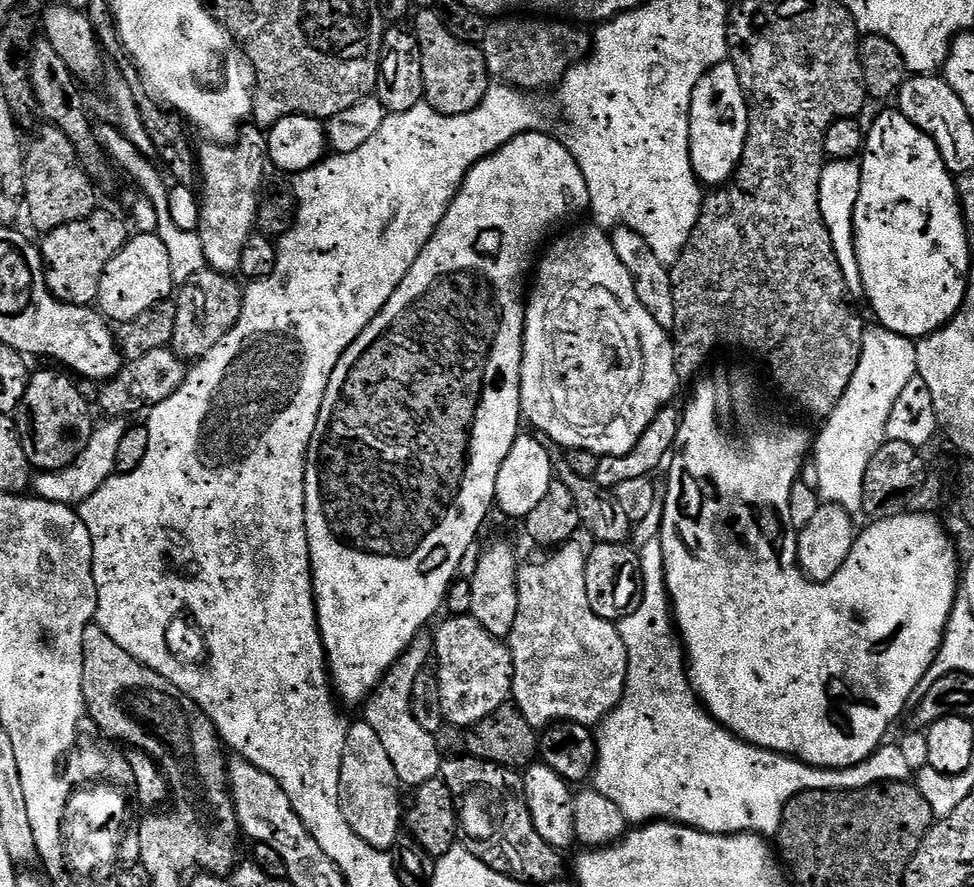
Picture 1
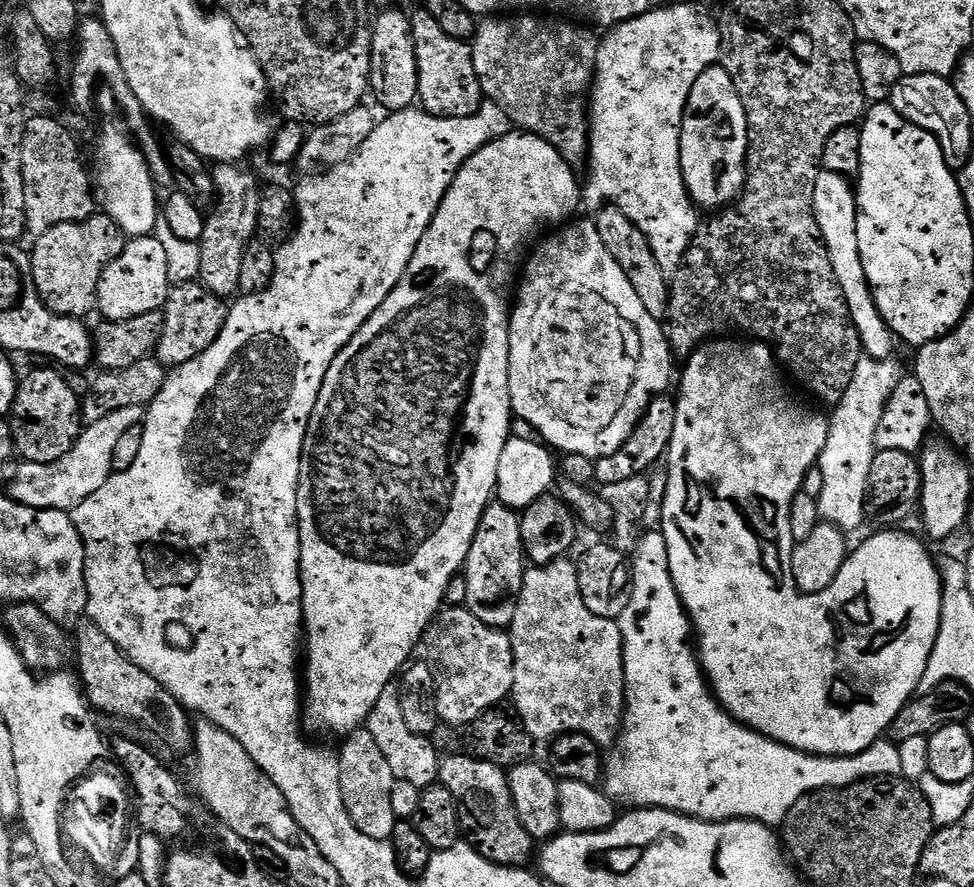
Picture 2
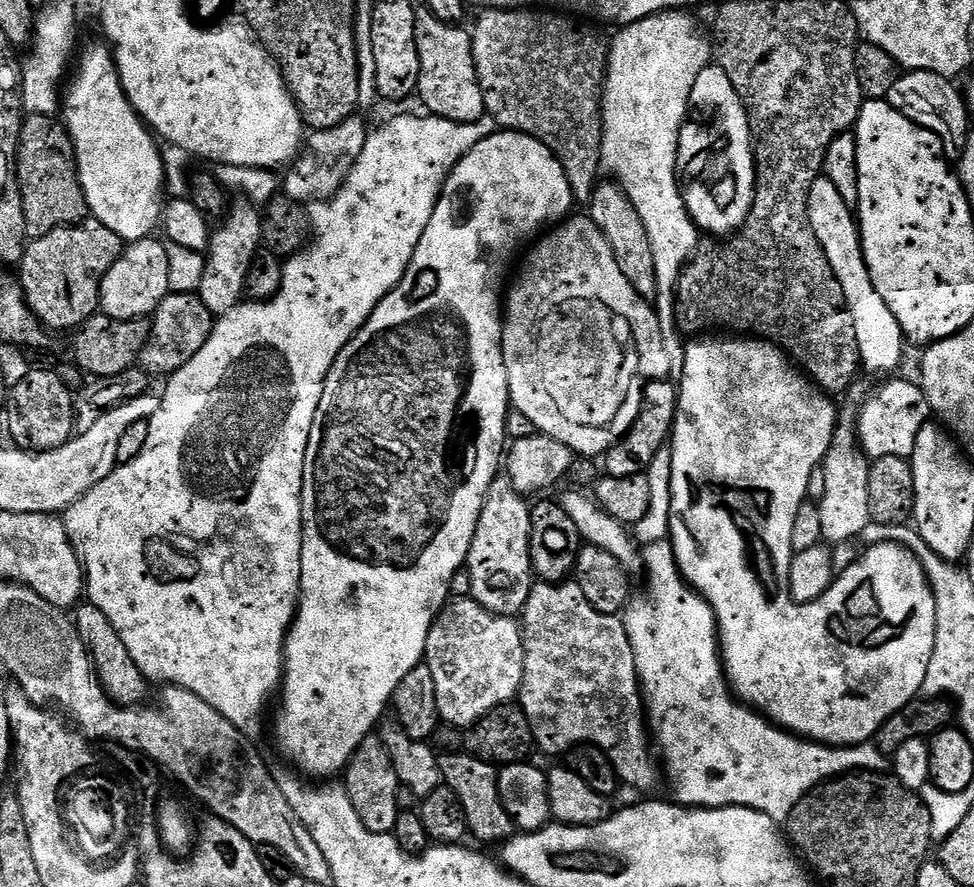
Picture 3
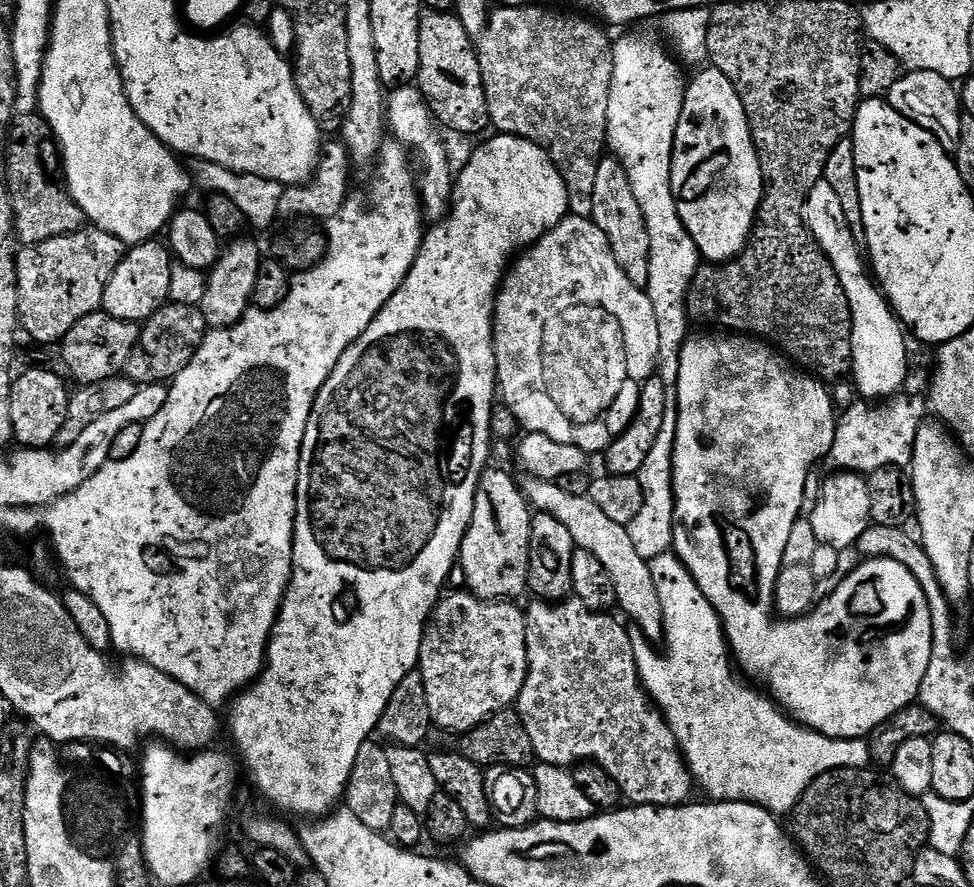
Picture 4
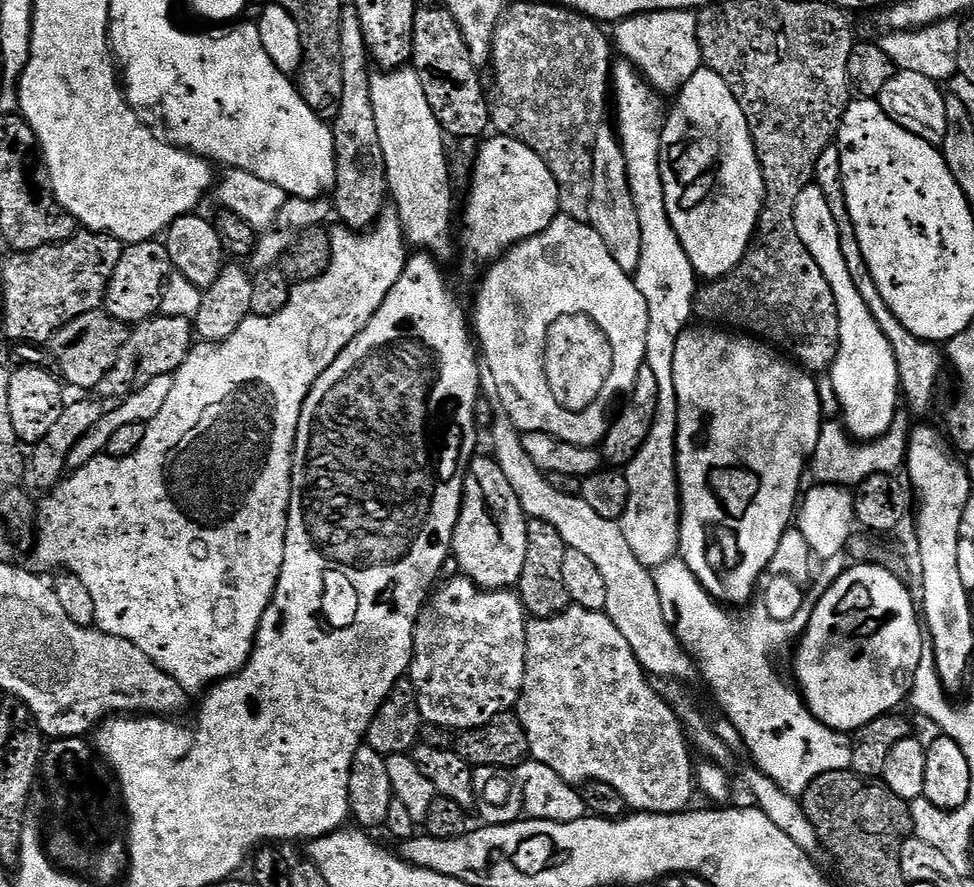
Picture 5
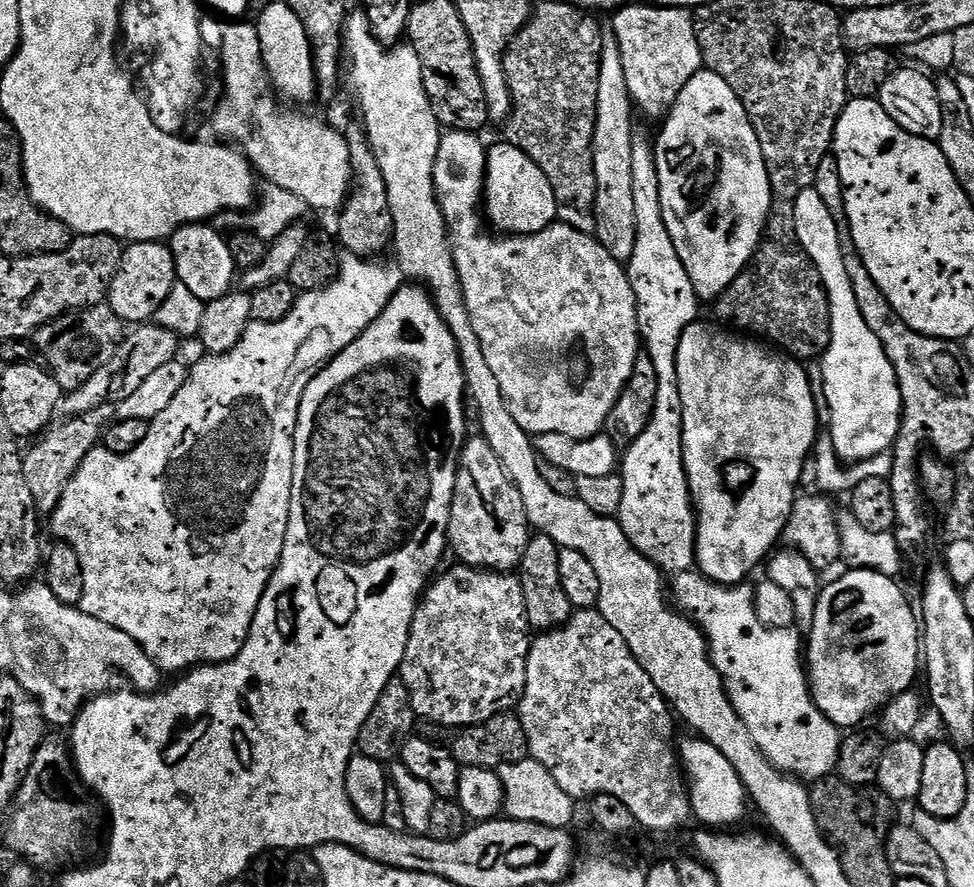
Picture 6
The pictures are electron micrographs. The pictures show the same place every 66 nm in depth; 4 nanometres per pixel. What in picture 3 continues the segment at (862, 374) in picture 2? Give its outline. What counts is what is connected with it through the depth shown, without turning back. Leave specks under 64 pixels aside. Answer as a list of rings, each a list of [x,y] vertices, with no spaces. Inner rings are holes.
[[[841,423],[832,438],[832,447],[822,458],[822,465],[826,474],[826,490],[818,501],[820,509],[820,534],[829,545],[840,544],[843,540],[852,540],[864,527],[869,527],[868,518],[868,464],[858,447],[857,437],[854,435],[853,425]]]

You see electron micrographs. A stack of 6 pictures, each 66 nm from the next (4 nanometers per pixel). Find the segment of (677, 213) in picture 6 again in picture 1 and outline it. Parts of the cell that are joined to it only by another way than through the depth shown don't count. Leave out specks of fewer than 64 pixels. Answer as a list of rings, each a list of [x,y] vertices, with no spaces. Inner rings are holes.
[[[731,62],[715,64],[694,86],[690,102],[690,162],[701,185],[723,186],[736,174],[748,133],[748,100]]]

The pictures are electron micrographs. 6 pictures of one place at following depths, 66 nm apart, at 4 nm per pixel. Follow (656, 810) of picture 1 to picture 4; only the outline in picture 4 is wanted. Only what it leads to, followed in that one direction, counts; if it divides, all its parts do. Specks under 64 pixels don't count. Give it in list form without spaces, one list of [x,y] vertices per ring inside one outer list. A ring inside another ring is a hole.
[[[675,551],[658,554],[649,563],[648,569],[654,578],[654,590],[658,590],[658,602],[662,610],[662,641],[668,647],[668,653],[659,656],[648,645],[651,643],[647,639],[637,639],[632,646],[636,669],[644,691],[676,735],[676,741],[680,743],[680,754],[684,757],[688,771],[692,773],[695,787],[699,791],[701,788],[708,795],[705,797],[716,802],[743,800],[759,804],[773,814],[788,814],[796,807],[798,798],[804,793],[806,786],[814,782],[814,778],[827,772],[837,772],[839,768],[865,768],[869,765],[868,746],[863,739],[830,738],[813,728],[797,724],[791,716],[781,711],[775,700],[750,686],[747,679],[738,675],[730,659],[730,649],[726,643],[724,626],[720,623],[720,615],[714,610],[706,594],[702,594],[698,582],[690,574],[688,567],[677,558]]]

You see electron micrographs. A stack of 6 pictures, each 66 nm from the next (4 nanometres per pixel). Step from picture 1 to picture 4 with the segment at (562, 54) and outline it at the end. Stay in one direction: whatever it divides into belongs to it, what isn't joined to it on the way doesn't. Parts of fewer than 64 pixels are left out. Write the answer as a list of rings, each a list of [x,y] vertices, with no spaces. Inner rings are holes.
[[[501,6],[501,8],[493,7],[488,18],[488,25],[485,26],[483,34],[475,41],[474,47],[476,49],[476,57],[480,63],[482,82],[486,90],[486,106],[488,107],[488,119],[491,127],[497,133],[506,136],[517,136],[518,138],[537,144],[556,163],[561,175],[564,176],[568,183],[569,193],[573,197],[576,197],[582,195],[583,192],[584,195],[591,193],[594,158],[603,157],[606,152],[606,141],[608,138],[608,95],[610,94],[614,44],[611,39],[608,41],[607,34],[603,32],[605,29],[599,23],[593,22],[583,15],[573,14],[568,10],[563,11],[555,12],[552,8],[531,8],[531,6],[522,8],[510,8],[507,6]]]

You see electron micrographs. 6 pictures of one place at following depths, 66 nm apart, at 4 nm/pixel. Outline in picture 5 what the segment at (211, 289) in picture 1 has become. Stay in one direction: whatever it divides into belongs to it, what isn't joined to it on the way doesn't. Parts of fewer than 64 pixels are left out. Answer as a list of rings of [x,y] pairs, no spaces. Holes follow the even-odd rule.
[[[161,314],[143,320],[129,331],[128,340],[118,354],[118,362],[110,366],[106,378],[98,382],[95,395],[101,400],[117,402],[125,396],[133,396],[142,386],[154,382],[154,378],[172,376],[188,361],[194,347],[194,324],[186,317],[168,317]]]

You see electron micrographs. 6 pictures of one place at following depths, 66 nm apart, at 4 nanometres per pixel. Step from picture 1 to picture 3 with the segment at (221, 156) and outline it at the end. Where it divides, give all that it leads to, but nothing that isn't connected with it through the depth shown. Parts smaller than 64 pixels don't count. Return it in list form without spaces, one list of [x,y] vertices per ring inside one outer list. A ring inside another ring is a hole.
[[[249,202],[233,203],[223,220],[219,221],[218,230],[211,233],[204,261],[204,277],[201,280],[198,295],[200,301],[210,310],[213,317],[224,316],[245,299],[246,270],[250,270],[250,262],[254,254],[262,247],[260,225],[261,213]]]

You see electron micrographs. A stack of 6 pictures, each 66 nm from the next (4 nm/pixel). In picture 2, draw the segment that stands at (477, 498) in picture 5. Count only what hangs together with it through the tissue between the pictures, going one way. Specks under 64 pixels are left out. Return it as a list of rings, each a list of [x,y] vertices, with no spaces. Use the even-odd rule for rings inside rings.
[[[499,502],[489,504],[482,514],[462,569],[463,603],[468,612],[478,618],[478,622],[486,622],[486,626],[491,628],[511,629],[514,614],[518,610],[518,598],[522,594],[522,582],[526,578],[524,564],[526,557],[517,509],[508,508]]]

